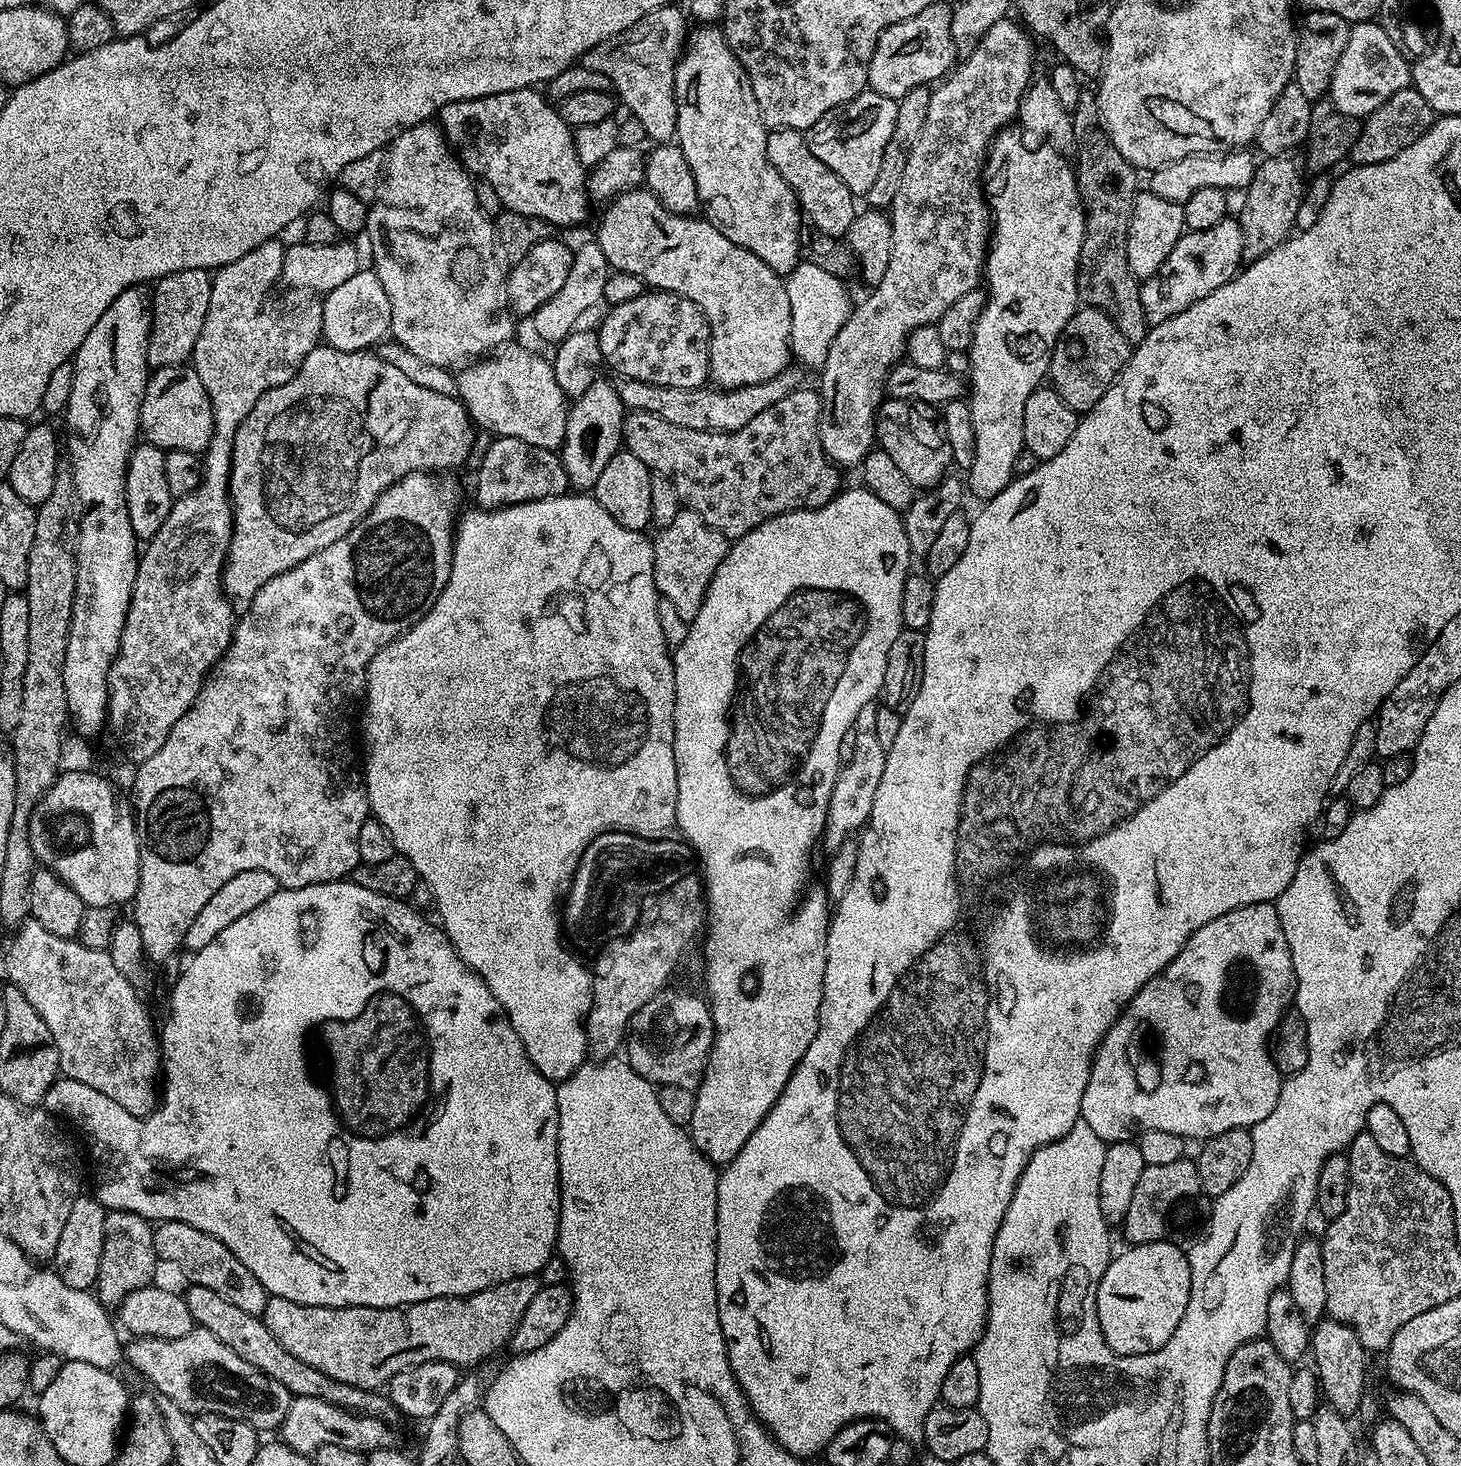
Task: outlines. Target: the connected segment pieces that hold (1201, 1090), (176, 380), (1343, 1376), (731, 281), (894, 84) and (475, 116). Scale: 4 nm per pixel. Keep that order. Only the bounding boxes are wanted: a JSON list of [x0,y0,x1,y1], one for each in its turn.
[[1080,903,1293,1142],[140,363,214,454],[1310,1318,1368,1414],[594,187,792,388],[867,2,957,101],[438,86,590,228]]

